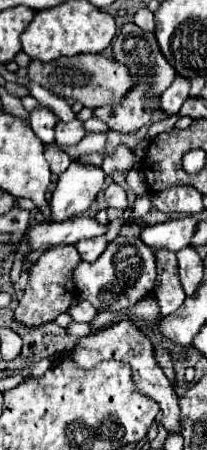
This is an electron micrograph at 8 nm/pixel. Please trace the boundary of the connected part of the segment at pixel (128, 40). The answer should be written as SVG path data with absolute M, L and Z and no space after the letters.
M126 23L126 25L122 27L122 31L118 33L112 49L114 49L114 59L120 61L120 63L124 63L124 65L130 69L136 85L134 85L134 89L128 93L128 97L122 99L122 103L94 109L94 117L98 117L100 121L108 123L110 129L114 129L114 131L134 133L134 131L138 131L140 127L144 127L144 125L148 125L148 123L152 121L152 115L154 115L154 111L158 109L160 95L164 93L166 87L170 87L170 83L174 81L176 73L174 73L172 65L166 61L166 57L160 53L154 33L142 31L142 29L140 29L138 25L134 25L134 23Z

